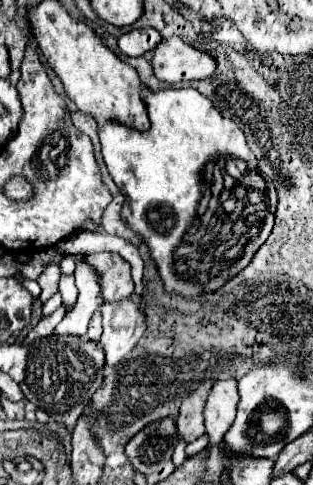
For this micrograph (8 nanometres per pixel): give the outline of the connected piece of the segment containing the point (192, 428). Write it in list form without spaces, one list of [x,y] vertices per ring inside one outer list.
[[[204,383],[202,387],[198,387],[192,395],[188,395],[180,407],[180,415],[176,419],[178,423],[178,435],[182,441],[192,443],[196,441],[202,433],[204,433],[204,405],[206,405],[206,397],[210,391],[212,383]]]

